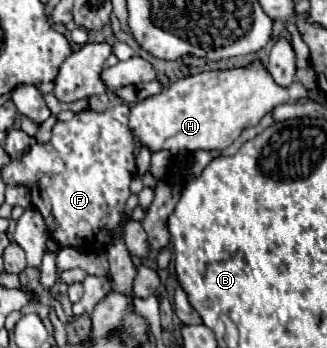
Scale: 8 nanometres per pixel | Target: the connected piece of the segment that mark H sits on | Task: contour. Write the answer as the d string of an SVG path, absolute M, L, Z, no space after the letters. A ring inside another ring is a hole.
M254 60L244 68L204 70L172 82L170 88L130 108L130 128L134 130L134 138L152 152L162 148L172 154L194 152L200 148L224 150L240 136L244 128L256 126L274 106L296 102L306 96L308 90L300 82L292 82L292 86L286 88L276 86L262 62Z

